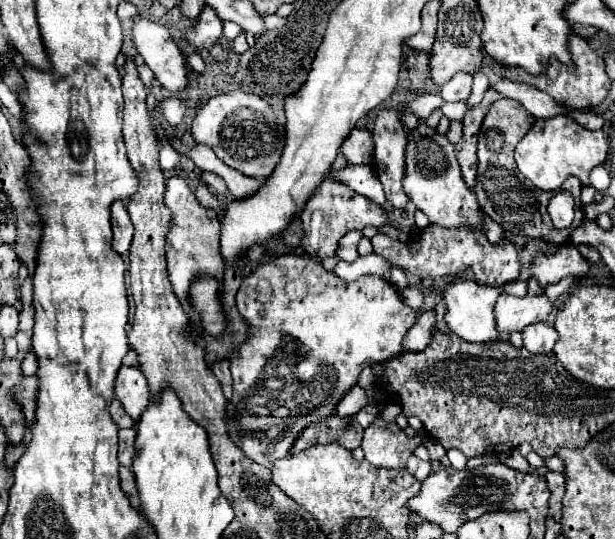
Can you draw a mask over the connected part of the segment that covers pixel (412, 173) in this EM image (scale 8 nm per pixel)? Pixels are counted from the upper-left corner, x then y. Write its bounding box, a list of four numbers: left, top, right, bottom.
[402,122,482,232]

